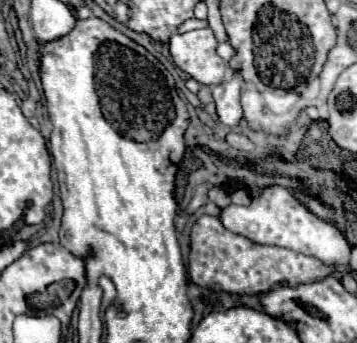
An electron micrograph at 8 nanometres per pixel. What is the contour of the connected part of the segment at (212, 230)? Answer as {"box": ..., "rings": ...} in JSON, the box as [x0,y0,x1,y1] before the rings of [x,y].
{"box":[189,214,331,294],"rings":[[[203,214],[191,226],[191,250],[189,250],[189,278],[211,292],[239,292],[239,294],[255,294],[265,292],[273,286],[289,282],[297,286],[301,282],[313,282],[325,278],[331,270],[323,266],[319,260],[295,254],[287,248],[277,246],[257,246],[243,236],[231,234],[223,228],[219,218]]]}

